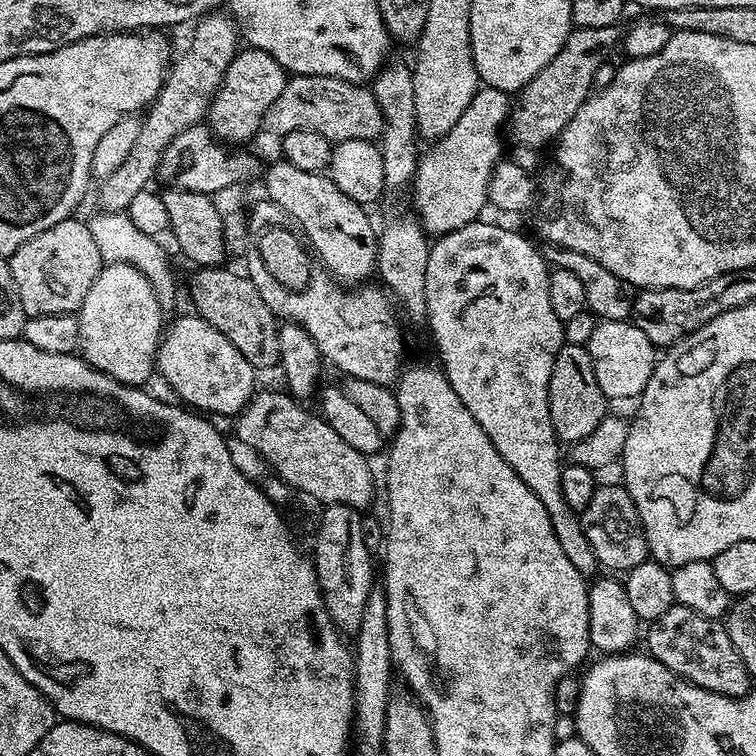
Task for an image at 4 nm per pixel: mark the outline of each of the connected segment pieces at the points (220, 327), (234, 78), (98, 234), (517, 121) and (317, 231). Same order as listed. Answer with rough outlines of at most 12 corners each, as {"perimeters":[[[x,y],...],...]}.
{"perimeters":[[[202,267],[200,315],[257,370],[280,363],[278,318],[243,271]],[[241,47],[206,123],[247,145],[289,73],[266,50]],[[127,211],[87,221],[105,264],[134,266],[161,309],[176,304],[176,280],[161,241]],[[573,27],[508,114],[520,148],[551,145],[621,43]],[[280,158],[267,199],[337,280],[376,272],[377,225],[331,175]]]}

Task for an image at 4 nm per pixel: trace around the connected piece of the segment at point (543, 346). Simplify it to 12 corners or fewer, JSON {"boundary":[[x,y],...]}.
{"boundary":[[473,222],[426,262],[444,377],[598,572],[548,405],[550,265]]}

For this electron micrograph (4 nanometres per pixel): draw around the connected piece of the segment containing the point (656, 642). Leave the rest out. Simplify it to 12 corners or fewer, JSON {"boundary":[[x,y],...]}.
{"boundary":[[675,603],[647,655],[714,694],[753,691],[723,619]]}

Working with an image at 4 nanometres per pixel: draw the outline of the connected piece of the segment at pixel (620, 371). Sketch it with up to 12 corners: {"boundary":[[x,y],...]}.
{"boundary":[[628,320],[597,323],[586,347],[613,401],[639,397],[658,359]]}

